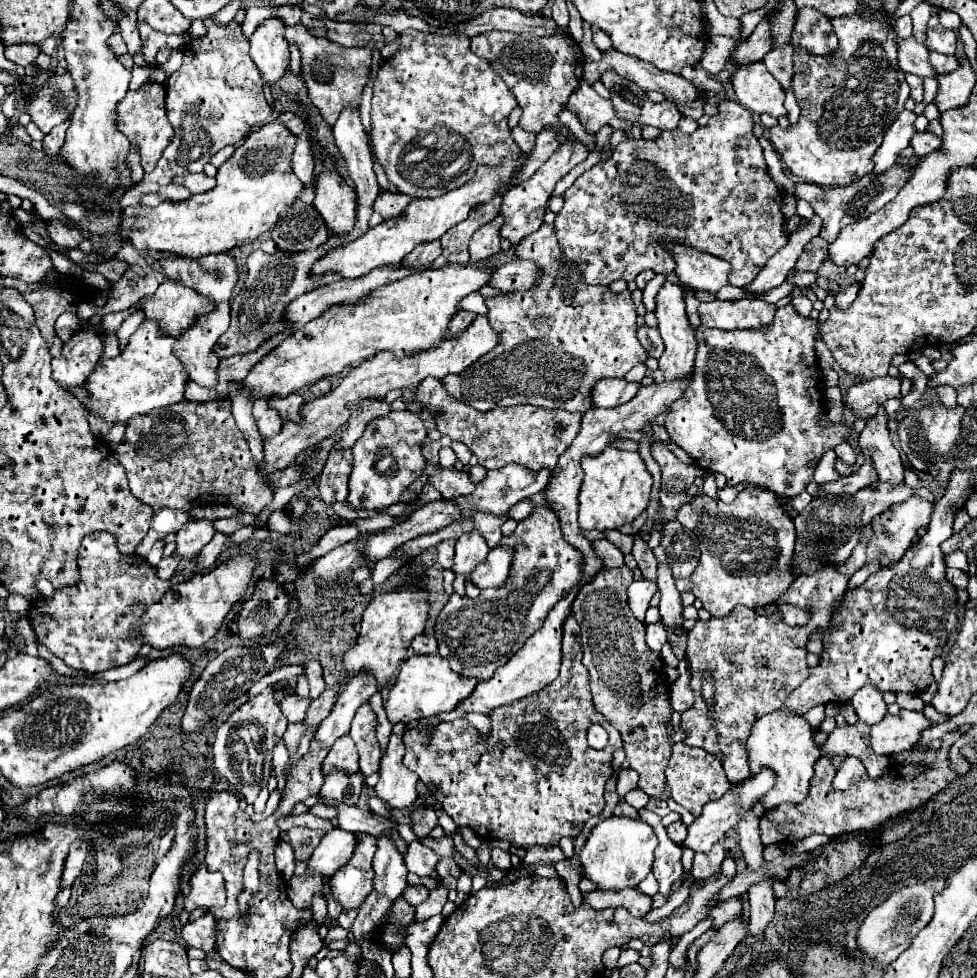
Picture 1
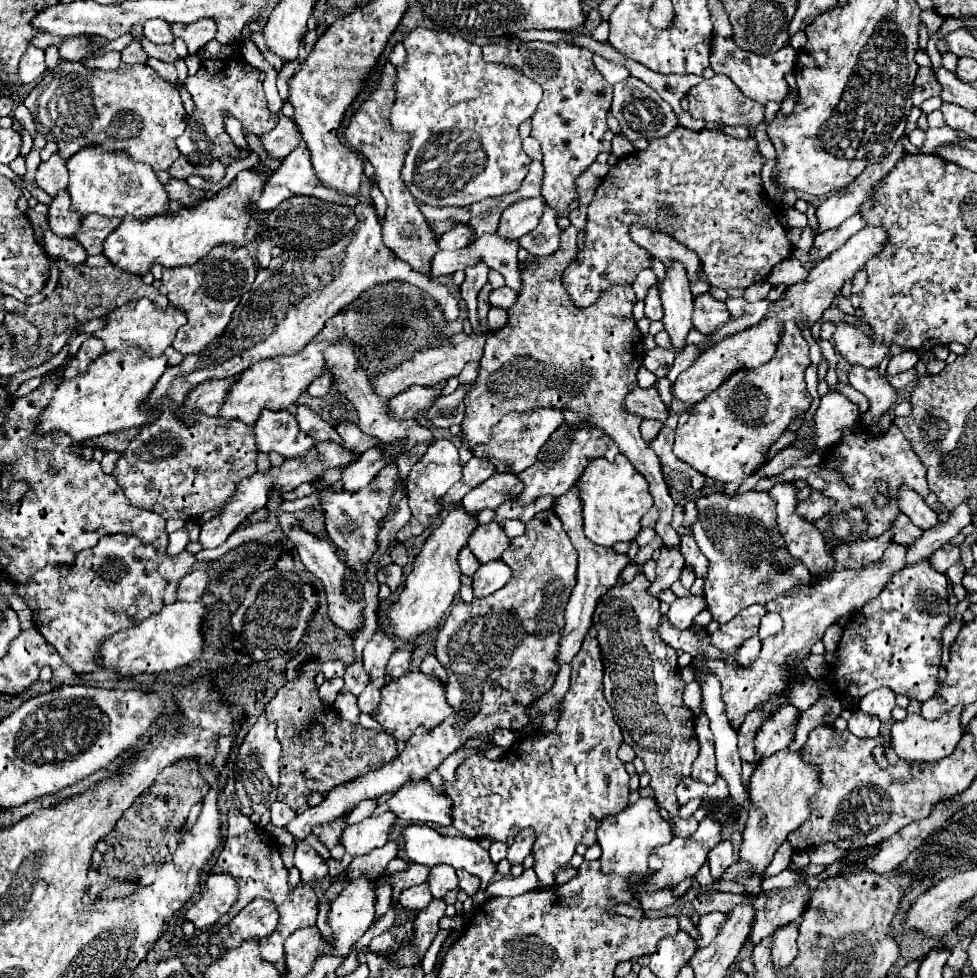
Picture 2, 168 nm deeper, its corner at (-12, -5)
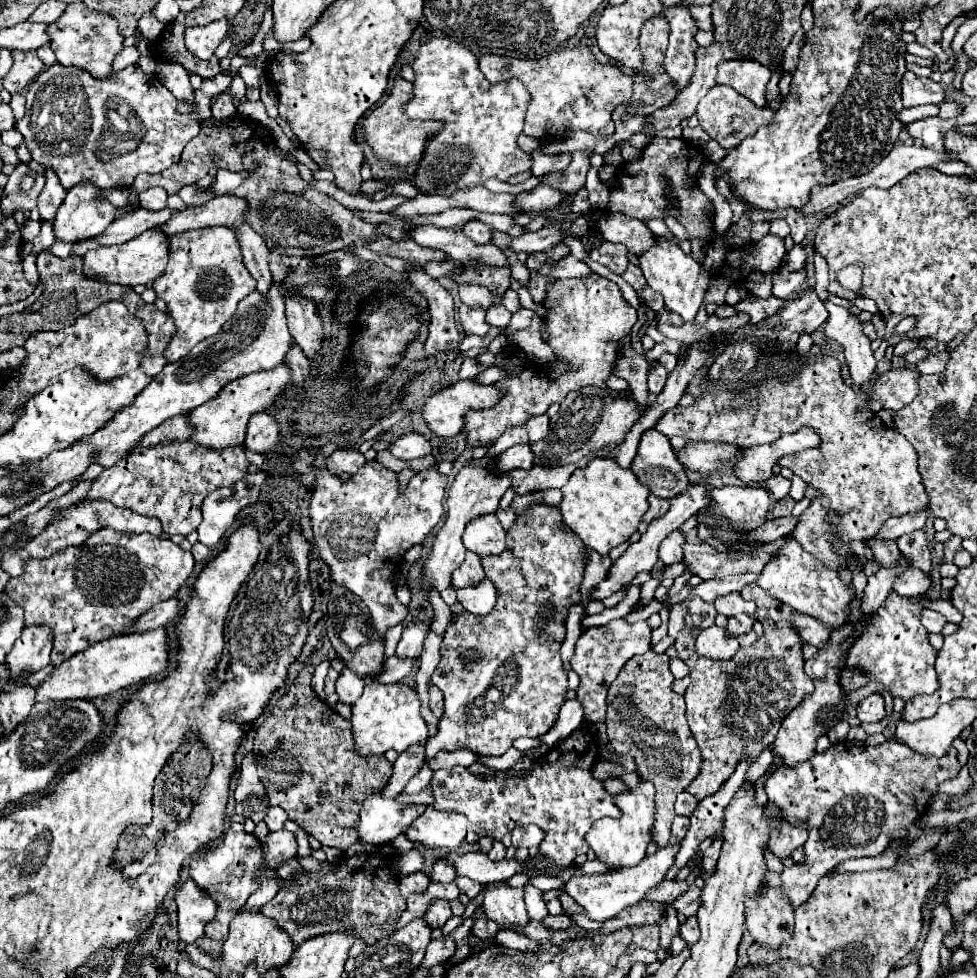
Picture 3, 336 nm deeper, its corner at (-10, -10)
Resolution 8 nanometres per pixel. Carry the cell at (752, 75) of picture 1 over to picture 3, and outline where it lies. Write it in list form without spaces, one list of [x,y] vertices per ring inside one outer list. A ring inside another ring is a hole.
[[[735,59],[735,61],[721,61],[717,65],[717,83],[729,85],[737,93],[749,97],[757,107],[765,107],[765,85],[771,79],[771,71],[757,61]]]

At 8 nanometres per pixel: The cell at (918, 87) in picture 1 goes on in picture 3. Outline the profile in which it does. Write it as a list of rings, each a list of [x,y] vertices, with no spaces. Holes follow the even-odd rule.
[[[915,73],[903,75],[903,105],[915,107],[925,103],[943,103],[945,101],[945,89],[941,83],[933,83],[929,77],[917,77]]]

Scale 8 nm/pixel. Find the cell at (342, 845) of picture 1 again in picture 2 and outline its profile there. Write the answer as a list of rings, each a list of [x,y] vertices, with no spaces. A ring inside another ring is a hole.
[[[389,810],[381,816],[369,816],[359,824],[347,826],[343,832],[343,846],[347,854],[363,856],[373,848],[383,846],[389,840],[389,834],[397,822],[397,816]]]

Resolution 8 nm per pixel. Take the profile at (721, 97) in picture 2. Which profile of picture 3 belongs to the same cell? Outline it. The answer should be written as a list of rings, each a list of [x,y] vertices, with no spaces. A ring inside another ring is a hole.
[[[715,85],[709,89],[709,93],[699,101],[699,125],[709,133],[711,139],[715,139],[723,149],[737,147],[743,139],[749,135],[755,135],[755,131],[761,125],[769,125],[773,121],[773,111],[769,107],[755,107],[751,101],[739,93],[735,93],[727,85]]]

